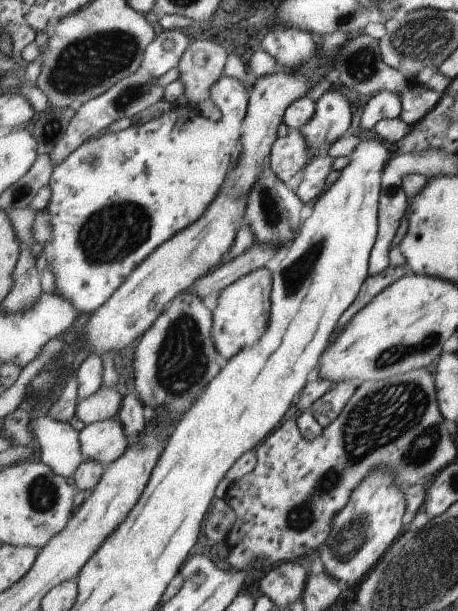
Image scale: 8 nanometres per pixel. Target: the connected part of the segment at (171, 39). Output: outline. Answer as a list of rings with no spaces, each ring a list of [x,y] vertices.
[[[166,30],[148,46],[142,68],[147,69],[150,75],[163,76],[181,62],[189,45],[189,38],[181,30]]]

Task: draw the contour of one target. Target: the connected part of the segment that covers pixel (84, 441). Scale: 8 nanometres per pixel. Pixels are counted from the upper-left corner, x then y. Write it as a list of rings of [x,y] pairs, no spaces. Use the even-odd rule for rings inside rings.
[[[111,419],[85,425],[80,431],[80,445],[87,461],[97,461],[108,467],[128,451],[129,439],[124,425],[117,419]]]

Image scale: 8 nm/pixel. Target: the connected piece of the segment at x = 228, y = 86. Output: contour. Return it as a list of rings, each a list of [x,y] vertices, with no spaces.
[[[229,76],[223,77],[213,88],[211,88],[211,100],[221,110],[221,118],[223,120],[223,112],[248,112],[248,104],[250,101],[251,89],[239,79]]]

